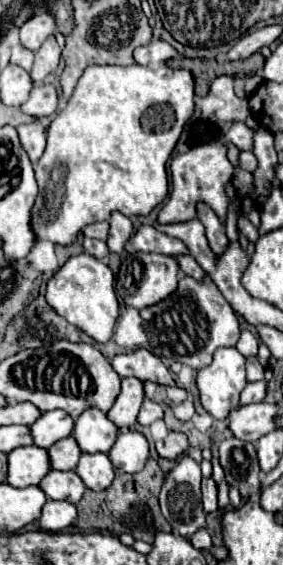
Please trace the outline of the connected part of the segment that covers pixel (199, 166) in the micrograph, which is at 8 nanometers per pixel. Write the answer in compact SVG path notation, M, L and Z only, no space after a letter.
M199 121L191 125L191 133L195 135L209 135L211 141L193 145L187 153L179 153L171 159L171 179L173 179L173 191L169 201L161 207L157 221L159 223L183 223L197 215L195 203L205 201L211 205L211 209L219 215L221 221L225 221L227 213L227 195L225 185L231 183L233 177L233 165L227 159L227 143L235 143L239 149L251 151L253 149L253 129L247 123L233 123L227 133L219 135L219 129L207 121Z

